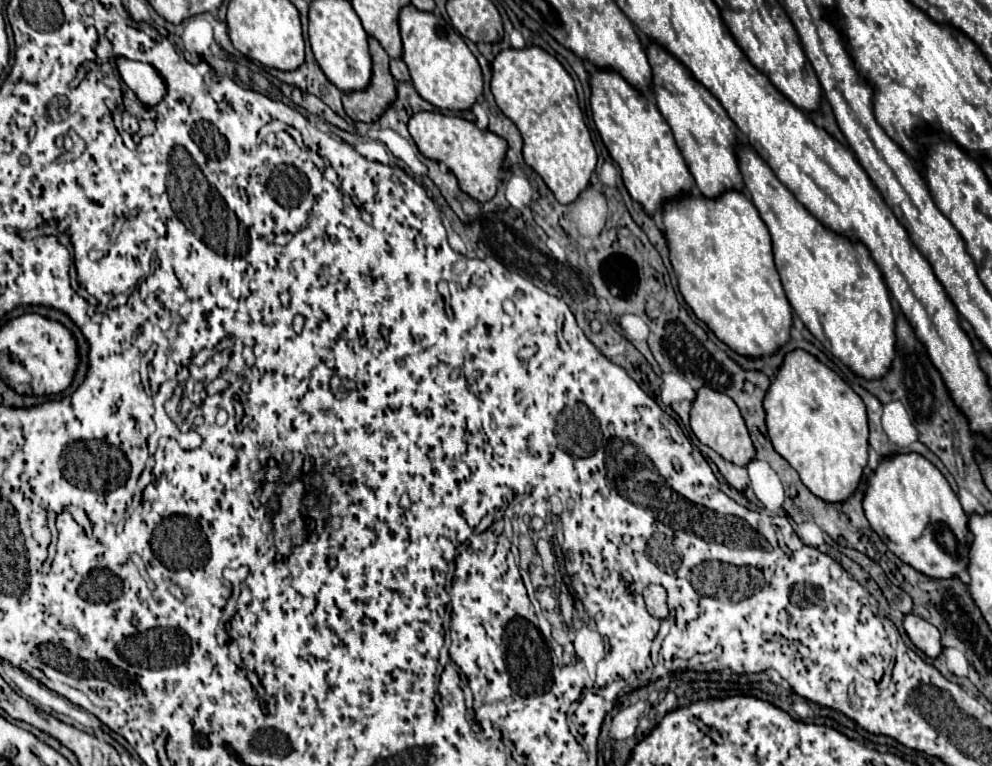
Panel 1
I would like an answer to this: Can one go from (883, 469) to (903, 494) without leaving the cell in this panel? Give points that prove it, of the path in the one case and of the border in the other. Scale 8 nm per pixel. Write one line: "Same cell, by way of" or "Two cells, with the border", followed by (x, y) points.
Same cell, by way of (892, 483)

